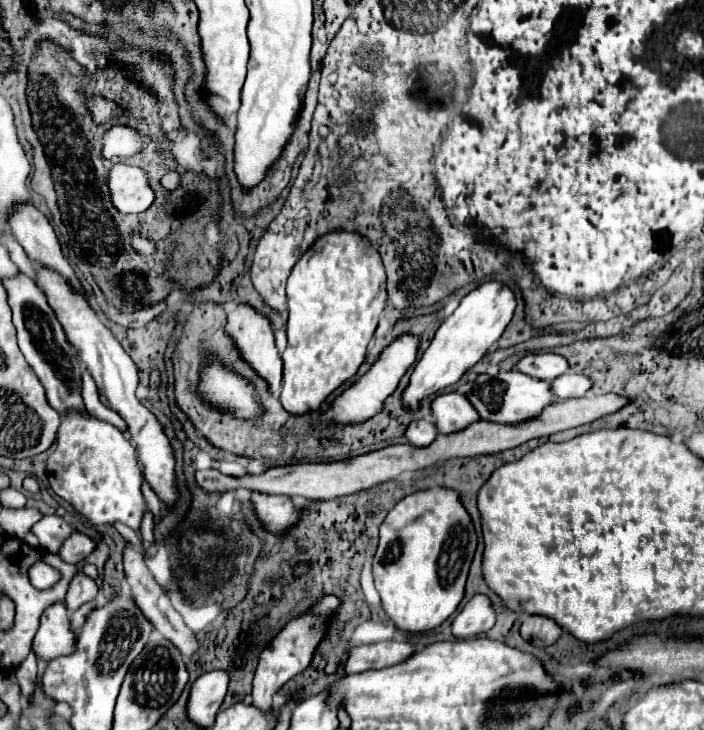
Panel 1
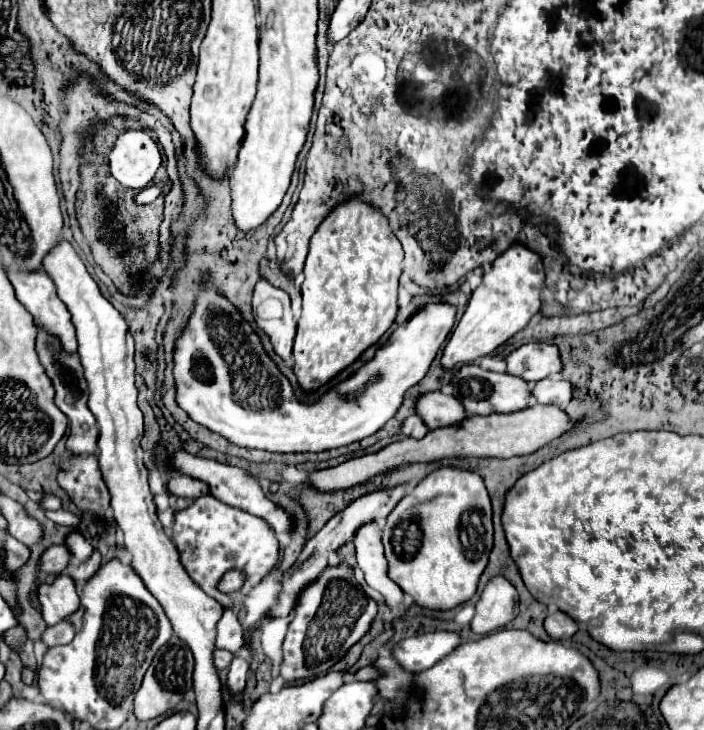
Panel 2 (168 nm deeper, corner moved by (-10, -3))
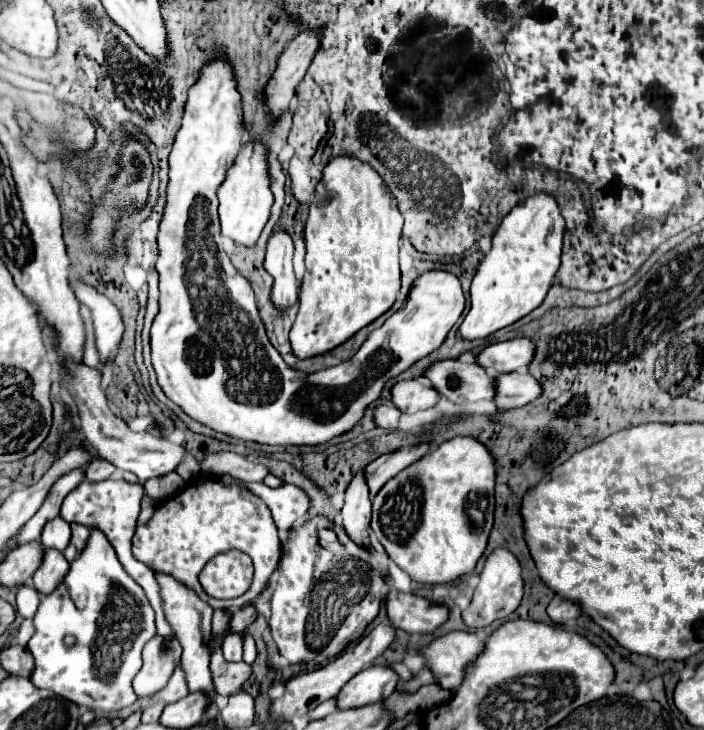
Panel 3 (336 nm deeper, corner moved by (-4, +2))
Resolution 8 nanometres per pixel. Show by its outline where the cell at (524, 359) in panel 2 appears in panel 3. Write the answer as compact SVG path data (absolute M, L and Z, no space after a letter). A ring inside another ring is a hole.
M511 339L503 343L487 345L479 355L477 363L489 375L501 375L511 371L523 371L533 359L533 343L529 339Z

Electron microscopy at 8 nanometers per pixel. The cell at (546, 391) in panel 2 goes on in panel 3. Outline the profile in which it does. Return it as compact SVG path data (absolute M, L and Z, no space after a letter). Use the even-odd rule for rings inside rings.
M513 371L509 375L497 377L497 399L495 405L499 411L513 407L523 407L541 395L541 385L529 373Z

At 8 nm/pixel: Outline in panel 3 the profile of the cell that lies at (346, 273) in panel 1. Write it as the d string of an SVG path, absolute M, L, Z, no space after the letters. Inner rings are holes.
M351 155L329 159L305 223L305 277L299 313L291 327L291 347L297 357L307 359L335 349L391 309L401 287L401 229L403 215L369 163Z

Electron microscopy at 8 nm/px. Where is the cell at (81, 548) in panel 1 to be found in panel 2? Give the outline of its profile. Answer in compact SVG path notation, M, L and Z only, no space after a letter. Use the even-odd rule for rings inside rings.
M51 546L45 550L43 558L41 558L41 572L43 574L57 574L57 572L63 572L67 566L69 566L69 560L71 560L71 552L67 546Z

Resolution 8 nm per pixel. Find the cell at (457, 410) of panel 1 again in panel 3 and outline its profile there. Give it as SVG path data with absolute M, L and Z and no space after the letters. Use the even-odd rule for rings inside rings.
M411 379L411 381L399 381L391 387L391 401L399 411L415 413L433 407L439 401L439 393L433 387L417 379Z

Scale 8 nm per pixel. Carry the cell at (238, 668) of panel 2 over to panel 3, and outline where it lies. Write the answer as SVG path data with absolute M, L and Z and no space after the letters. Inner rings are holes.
M241 631L241 633L233 633L233 635L227 635L223 645L221 645L221 651L223 651L223 657L227 661L241 661L241 655L243 655L243 637L245 637L247 631Z

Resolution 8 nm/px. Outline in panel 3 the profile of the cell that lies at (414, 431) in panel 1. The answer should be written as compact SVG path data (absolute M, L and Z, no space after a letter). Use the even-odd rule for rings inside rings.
M383 403L383 405L379 405L379 407L373 409L373 421L375 421L375 425L381 427L381 429L389 429L389 431L397 429L399 415L401 415L401 411L395 405L391 405L391 403Z

